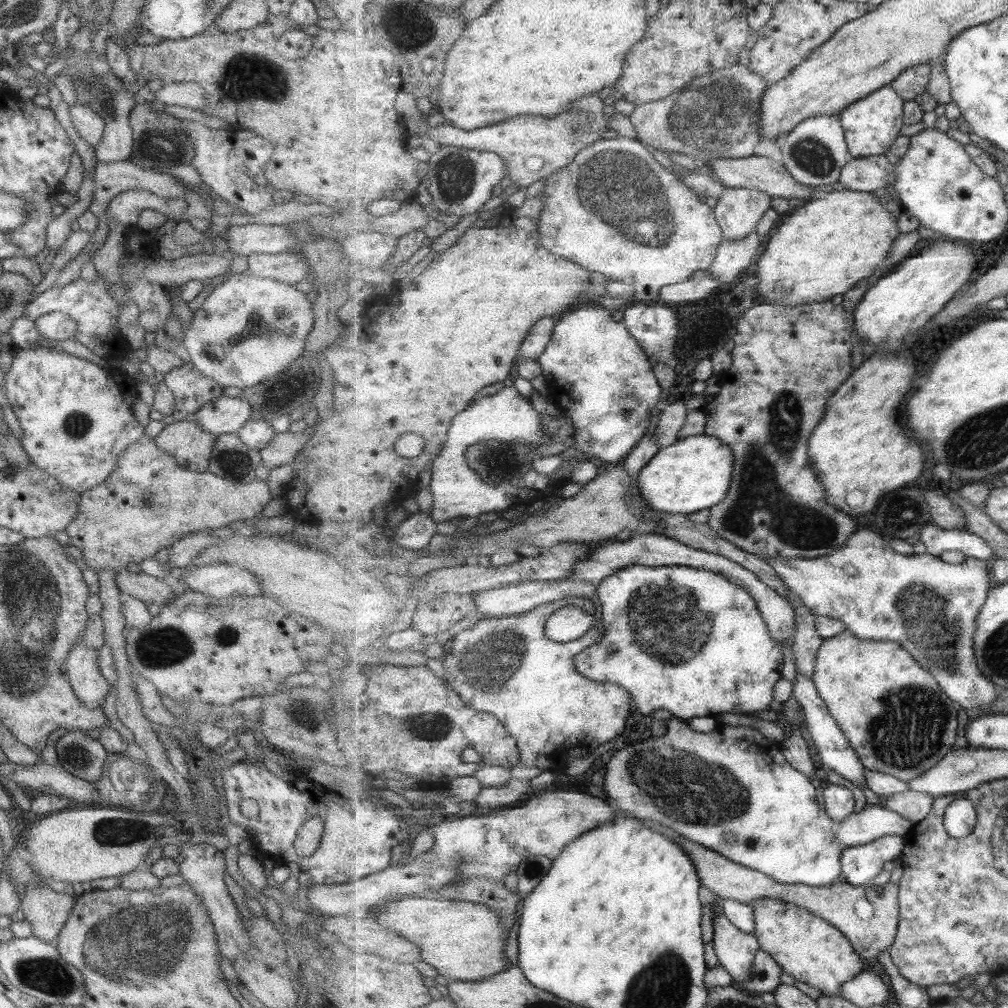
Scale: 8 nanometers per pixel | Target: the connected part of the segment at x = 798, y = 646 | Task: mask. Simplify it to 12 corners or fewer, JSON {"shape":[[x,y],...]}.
{"shape":[[798,594],[789,600],[800,620],[794,644],[796,668],[814,678],[825,643],[818,616]]}

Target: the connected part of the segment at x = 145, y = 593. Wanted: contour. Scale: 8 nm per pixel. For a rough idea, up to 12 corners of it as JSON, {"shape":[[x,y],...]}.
{"shape":[[143,571],[118,572],[120,592],[157,605],[172,598],[174,583]]}

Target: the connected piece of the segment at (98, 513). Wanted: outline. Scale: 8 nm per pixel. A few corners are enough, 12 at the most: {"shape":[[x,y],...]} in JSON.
{"shape":[[142,435],[66,526],[90,568],[141,564],[272,500]]}

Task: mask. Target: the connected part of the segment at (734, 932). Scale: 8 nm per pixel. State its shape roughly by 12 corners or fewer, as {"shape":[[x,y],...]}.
{"shape":[[714,912],[716,952],[738,982],[752,980],[756,934]]}

